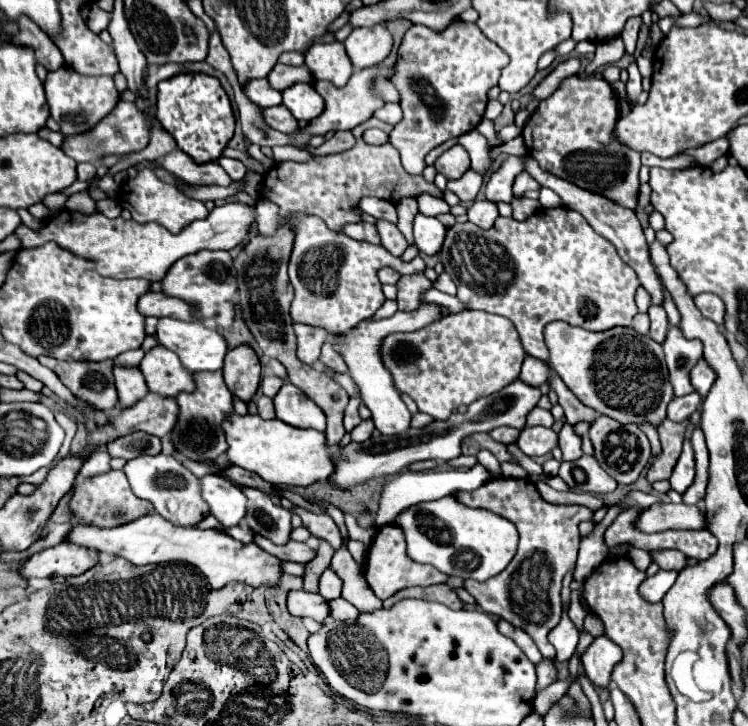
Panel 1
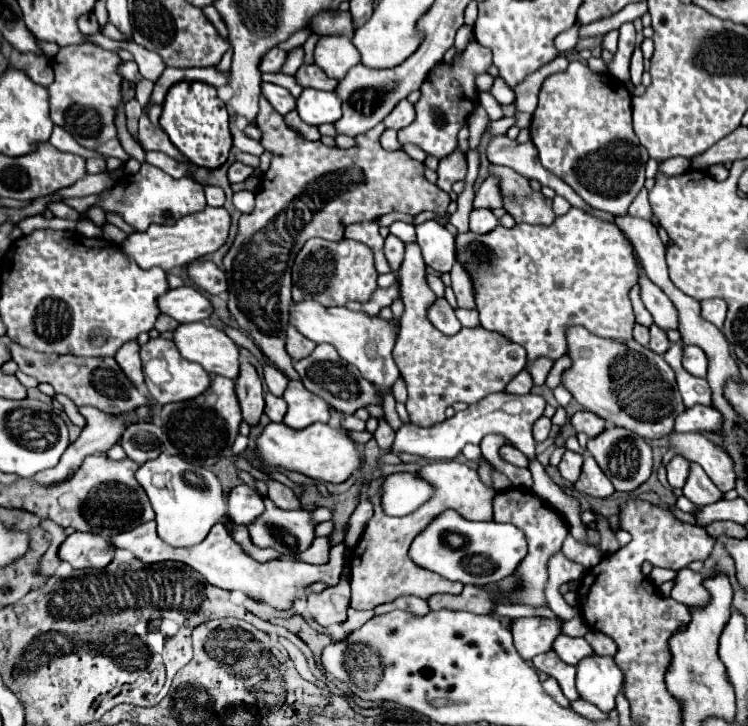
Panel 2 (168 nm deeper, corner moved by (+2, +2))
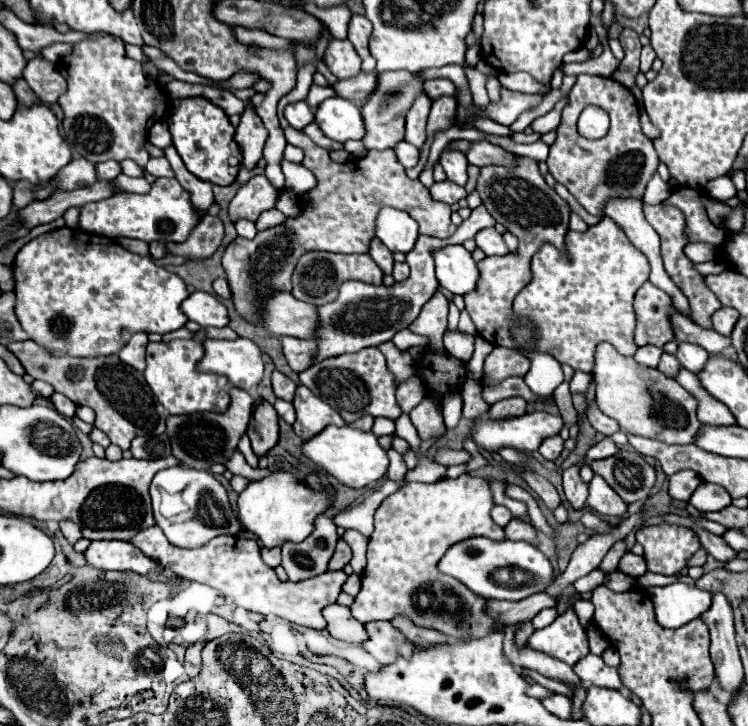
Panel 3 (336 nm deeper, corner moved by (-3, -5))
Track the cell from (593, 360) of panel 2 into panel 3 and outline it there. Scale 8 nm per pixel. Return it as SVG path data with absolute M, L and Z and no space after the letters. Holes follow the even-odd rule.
M602 343L596 349L594 379L600 411L616 419L624 431L670 445L688 445L696 441L696 435L702 429L702 423L696 417L696 399L678 385L676 379L662 375L658 369L638 365L632 357L620 355L608 343Z

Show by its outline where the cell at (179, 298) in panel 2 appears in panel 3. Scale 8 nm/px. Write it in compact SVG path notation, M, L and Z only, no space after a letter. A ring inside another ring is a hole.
M192 293L182 303L182 311L188 315L190 321L200 323L202 327L226 327L230 323L226 305L210 293Z

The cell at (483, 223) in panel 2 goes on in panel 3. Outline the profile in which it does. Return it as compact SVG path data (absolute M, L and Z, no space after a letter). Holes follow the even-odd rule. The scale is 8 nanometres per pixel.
M490 227L490 229L482 229L478 235L476 235L476 243L478 247L486 253L486 255L508 255L508 247L502 239L502 235Z

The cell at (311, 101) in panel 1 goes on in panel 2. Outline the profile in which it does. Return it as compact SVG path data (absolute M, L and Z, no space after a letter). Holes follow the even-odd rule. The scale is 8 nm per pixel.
M303 88L301 96L297 98L297 112L301 120L307 124L331 124L341 118L341 102L335 92Z

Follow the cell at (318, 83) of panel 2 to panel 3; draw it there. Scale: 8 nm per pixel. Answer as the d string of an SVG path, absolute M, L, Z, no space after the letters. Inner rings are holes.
M370 71L370 73L358 73L356 77L352 79L344 79L344 81L338 81L334 85L336 93L344 99L360 99L360 101L366 101L374 91L376 91L376 77L378 77L378 71Z

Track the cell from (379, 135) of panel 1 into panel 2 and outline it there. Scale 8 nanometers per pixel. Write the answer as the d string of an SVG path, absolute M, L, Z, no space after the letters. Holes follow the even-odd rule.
M385 130L385 132L381 134L379 142L381 142L381 146L383 146L385 150L399 150L399 148L401 148L399 142L397 142L397 132L395 132L395 130Z

